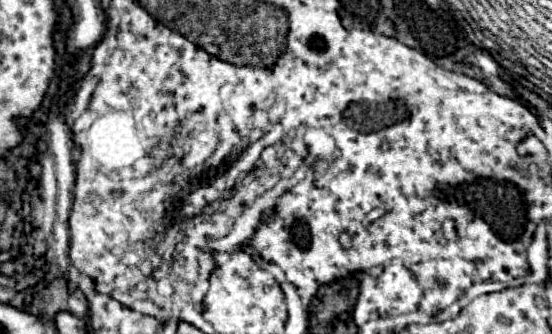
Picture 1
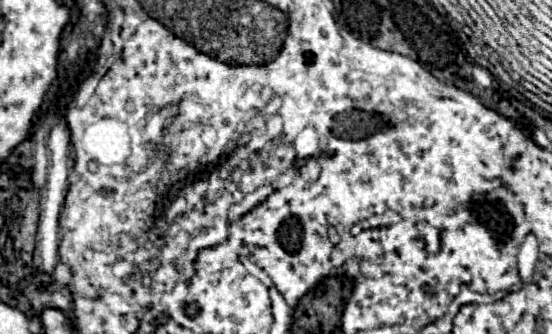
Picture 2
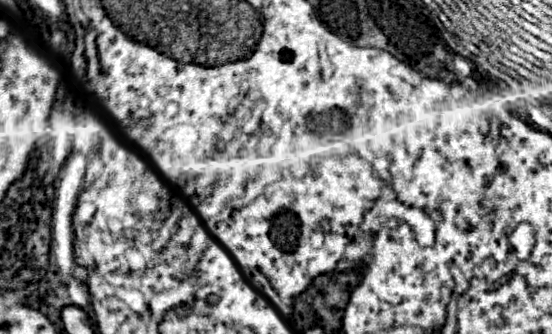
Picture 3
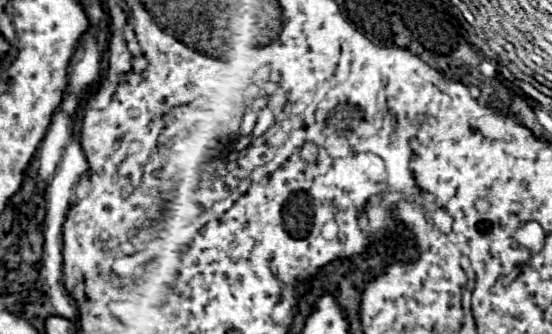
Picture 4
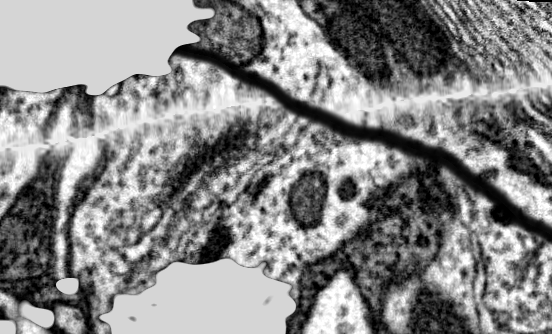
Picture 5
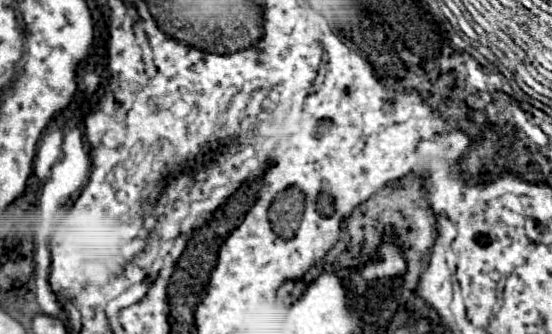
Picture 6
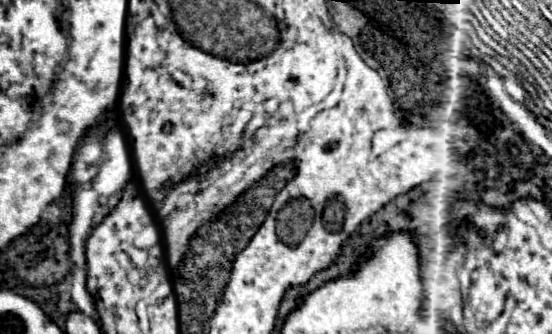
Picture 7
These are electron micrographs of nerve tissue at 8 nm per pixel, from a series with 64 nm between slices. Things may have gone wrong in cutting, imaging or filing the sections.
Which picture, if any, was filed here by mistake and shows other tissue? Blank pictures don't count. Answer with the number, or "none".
none

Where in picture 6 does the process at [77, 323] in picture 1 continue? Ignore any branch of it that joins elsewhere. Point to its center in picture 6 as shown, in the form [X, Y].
[50, 332]

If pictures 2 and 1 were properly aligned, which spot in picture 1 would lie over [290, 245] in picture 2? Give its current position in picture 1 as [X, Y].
[299, 241]

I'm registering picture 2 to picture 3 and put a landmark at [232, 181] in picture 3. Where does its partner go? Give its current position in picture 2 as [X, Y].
[239, 179]

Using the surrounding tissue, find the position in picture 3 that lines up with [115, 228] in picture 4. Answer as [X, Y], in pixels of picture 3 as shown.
[123, 216]

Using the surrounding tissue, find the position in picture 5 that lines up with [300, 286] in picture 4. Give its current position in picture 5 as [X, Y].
[312, 276]

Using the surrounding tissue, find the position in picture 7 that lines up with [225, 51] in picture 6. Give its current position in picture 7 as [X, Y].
[244, 62]

